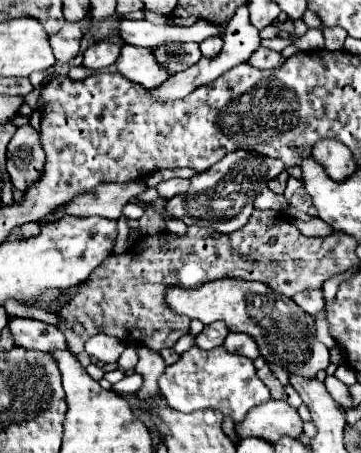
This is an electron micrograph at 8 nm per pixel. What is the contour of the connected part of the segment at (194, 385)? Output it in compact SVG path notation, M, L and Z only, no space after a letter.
M190 347L174 365L168 365L160 377L160 393L166 403L176 411L194 411L198 409L216 409L226 417L232 417L234 423L242 423L252 407L270 399L266 385L258 379L252 359L244 355L234 355L224 347L214 347L204 351L200 347Z

